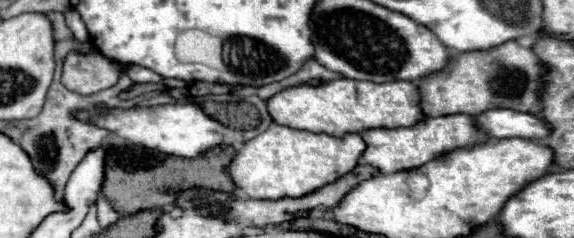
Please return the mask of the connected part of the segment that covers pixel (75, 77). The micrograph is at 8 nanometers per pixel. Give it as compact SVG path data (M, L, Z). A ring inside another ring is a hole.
M68 52L62 66L62 84L76 94L94 94L118 82L124 68L100 52Z

